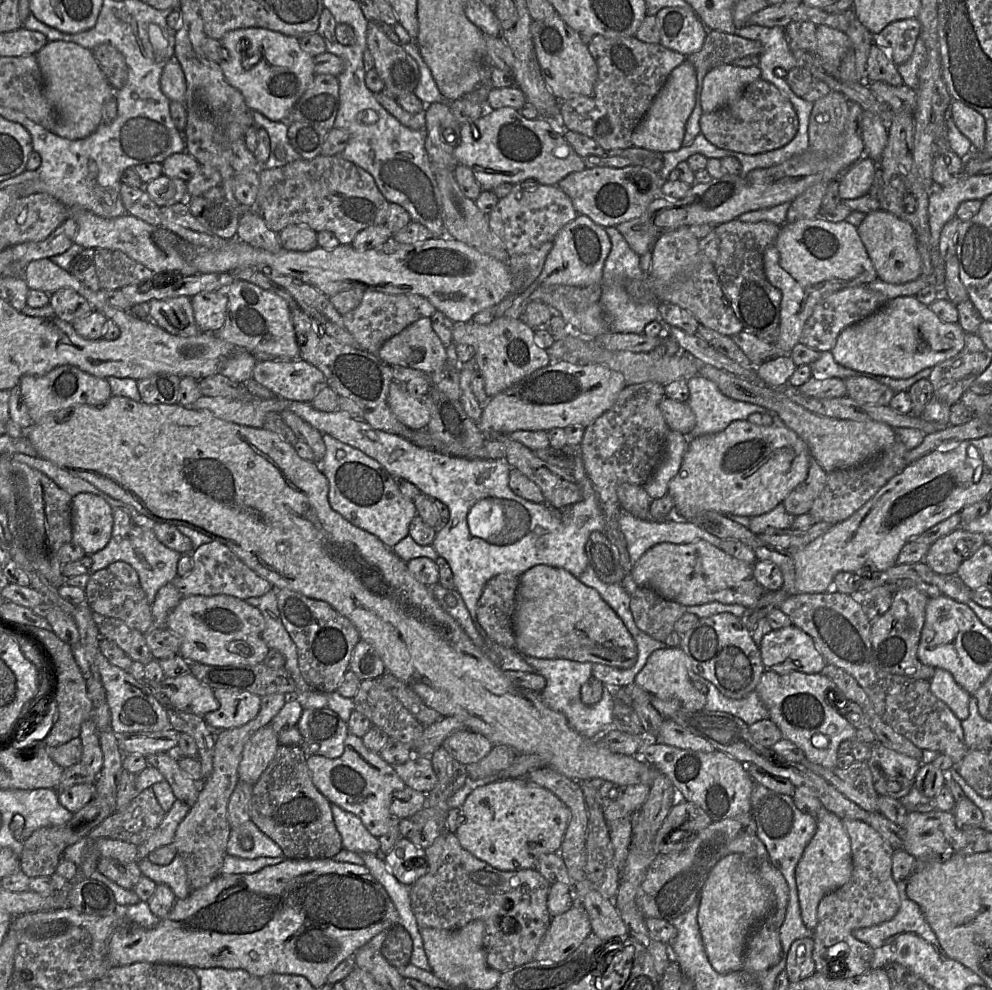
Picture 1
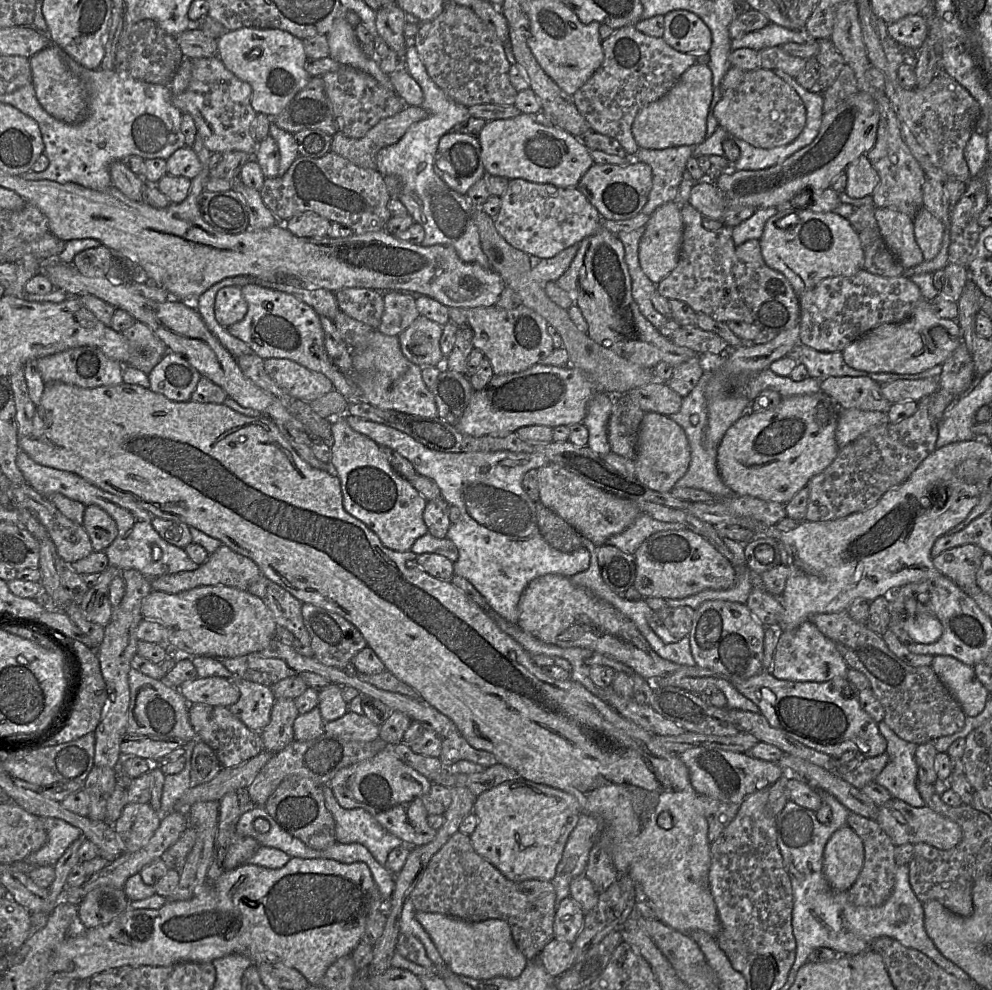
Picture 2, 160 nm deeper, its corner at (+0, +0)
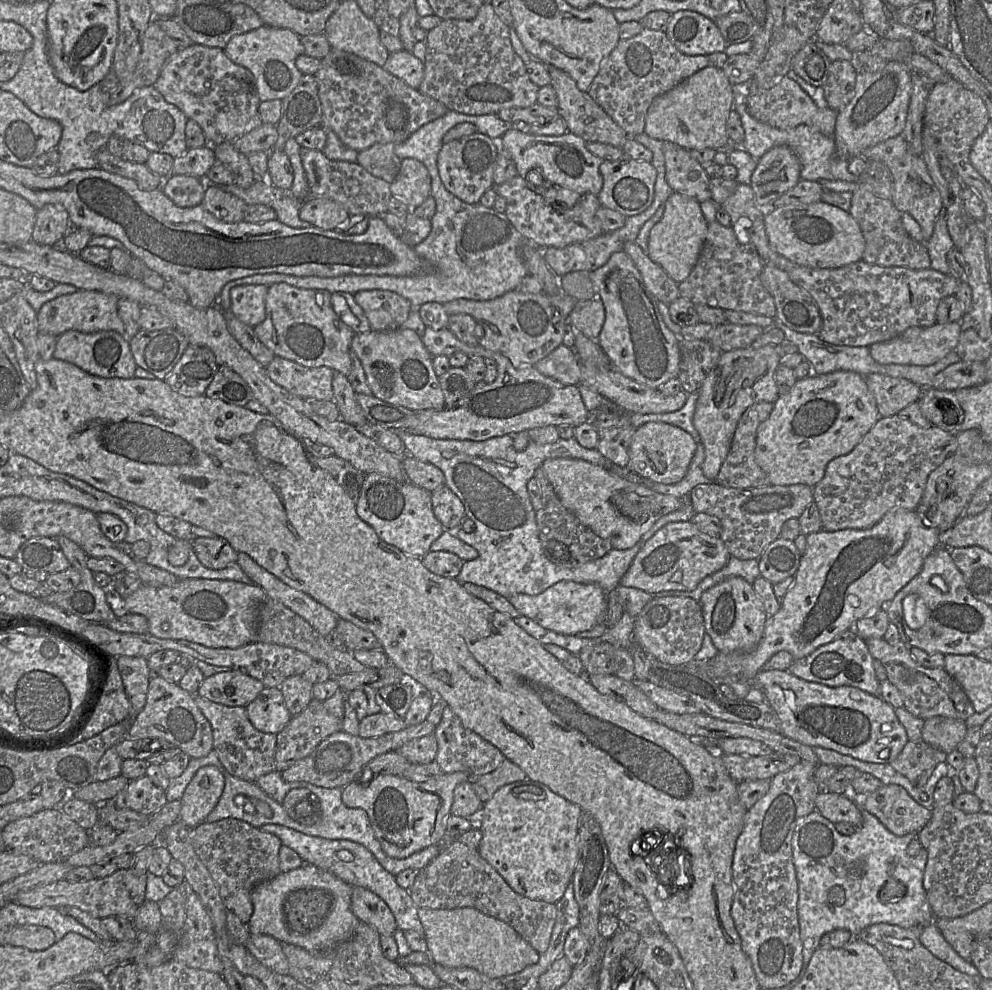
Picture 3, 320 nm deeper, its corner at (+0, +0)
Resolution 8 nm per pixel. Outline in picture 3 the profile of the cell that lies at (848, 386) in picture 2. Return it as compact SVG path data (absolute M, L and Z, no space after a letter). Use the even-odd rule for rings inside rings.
M870 374L864 378L881 418L896 416L909 404L918 402L924 391L923 387L903 378L880 374Z

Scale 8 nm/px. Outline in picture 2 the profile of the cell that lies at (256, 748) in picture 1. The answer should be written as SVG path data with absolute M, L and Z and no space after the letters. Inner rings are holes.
M279 698L275 700L270 714L270 721L258 732L264 750L277 753L294 741L293 723L299 712L294 699Z

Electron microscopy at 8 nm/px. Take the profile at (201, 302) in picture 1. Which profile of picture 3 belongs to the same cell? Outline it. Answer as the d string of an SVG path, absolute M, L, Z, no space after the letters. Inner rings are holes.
M244 284L230 291L230 311L241 322L256 326L266 317L266 296L268 285Z

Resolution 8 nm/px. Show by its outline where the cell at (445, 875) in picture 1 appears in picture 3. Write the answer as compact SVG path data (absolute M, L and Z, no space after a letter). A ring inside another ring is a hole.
M454 840L432 862L417 872L409 893L418 908L473 907L487 916L509 924L538 953L545 952L549 947L557 916L556 904L516 893L480 856L477 849L466 846L460 840Z

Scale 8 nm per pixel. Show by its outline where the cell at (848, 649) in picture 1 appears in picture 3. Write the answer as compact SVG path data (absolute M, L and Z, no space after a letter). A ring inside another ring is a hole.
M871 638L865 642L873 658L884 666L887 680L901 693L903 707L914 716L923 720L944 716L966 721L975 713L962 687L944 668L926 668L918 664L902 641L893 645L884 638Z

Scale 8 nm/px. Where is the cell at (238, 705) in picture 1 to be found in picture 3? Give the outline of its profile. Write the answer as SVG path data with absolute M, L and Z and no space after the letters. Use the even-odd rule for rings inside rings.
M264 687L245 710L252 725L264 733L277 734L292 719L279 687Z

